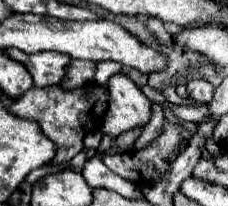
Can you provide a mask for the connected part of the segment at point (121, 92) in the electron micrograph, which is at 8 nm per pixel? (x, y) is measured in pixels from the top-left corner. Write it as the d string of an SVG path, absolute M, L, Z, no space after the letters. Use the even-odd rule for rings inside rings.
M115 74L109 84L109 110L103 118L101 132L105 136L119 136L123 132L145 128L151 118L151 102L147 96L127 80L123 74Z

